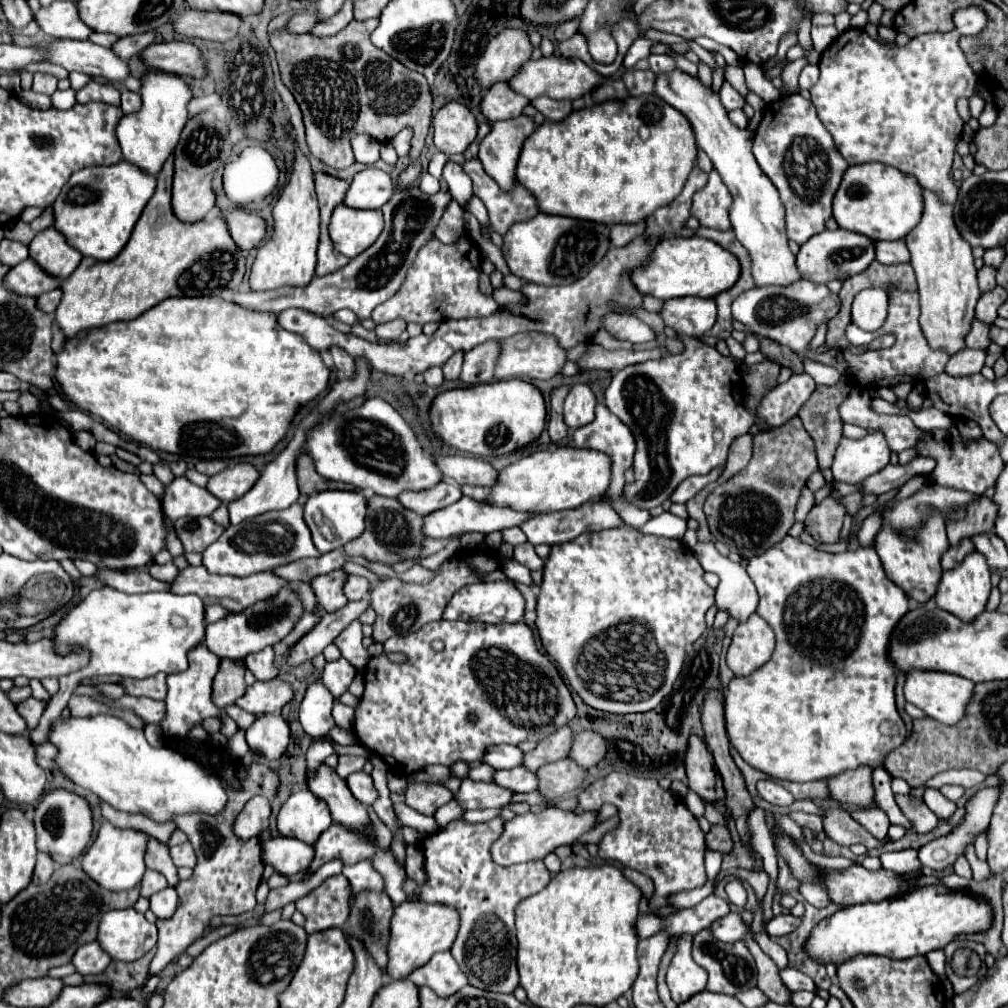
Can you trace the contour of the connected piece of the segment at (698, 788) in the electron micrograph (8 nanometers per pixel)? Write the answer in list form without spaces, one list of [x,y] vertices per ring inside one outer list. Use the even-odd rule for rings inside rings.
[[[691,735],[687,741],[685,771],[689,779],[689,789],[695,791],[705,801],[723,801],[723,781],[715,769],[713,755],[709,753],[703,739]]]

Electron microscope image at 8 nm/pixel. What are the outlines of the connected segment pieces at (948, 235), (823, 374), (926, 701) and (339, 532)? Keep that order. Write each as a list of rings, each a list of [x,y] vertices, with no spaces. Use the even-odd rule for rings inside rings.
[[[923,189],[925,195],[925,211],[921,223],[905,237],[907,247],[911,251],[911,265],[919,283],[921,297],[921,329],[931,349],[941,349],[947,355],[955,355],[963,351],[965,337],[971,331],[973,309],[981,297],[977,287],[977,269],[973,265],[971,247],[959,239],[959,231],[955,231],[955,223],[951,219],[953,205],[943,205],[935,197],[933,191]]]
[[[807,361],[807,363],[805,363],[805,371],[815,379],[817,385],[825,385],[825,387],[837,385],[837,383],[843,379],[841,371],[837,371],[837,369],[831,367],[831,365],[817,363],[817,361]]]
[[[911,671],[911,675],[907,675],[907,683],[905,683],[907,703],[913,703],[927,717],[933,717],[947,725],[951,725],[963,717],[967,699],[971,699],[971,691],[973,691],[973,683],[969,679],[957,677],[951,673],[937,673],[937,671]]]
[[[321,491],[309,495],[305,503],[305,523],[313,535],[313,543],[321,553],[329,553],[333,549],[341,549],[345,543],[357,539],[365,529],[365,511],[367,499],[365,495],[355,491]]]

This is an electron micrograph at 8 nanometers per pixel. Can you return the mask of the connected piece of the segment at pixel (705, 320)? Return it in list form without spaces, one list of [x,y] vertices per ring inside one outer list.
[[[677,297],[665,301],[661,315],[665,325],[673,327],[677,333],[701,337],[717,321],[717,303],[715,299],[703,297]]]

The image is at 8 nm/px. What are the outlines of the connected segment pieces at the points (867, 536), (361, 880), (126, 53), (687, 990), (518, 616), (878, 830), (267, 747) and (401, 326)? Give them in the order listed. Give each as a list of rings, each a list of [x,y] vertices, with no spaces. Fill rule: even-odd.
[[[874,511],[862,523],[858,532],[859,544],[863,547],[872,546],[876,534],[882,527],[881,513]]]
[[[359,861],[355,865],[345,865],[343,867],[343,875],[351,883],[353,891],[381,889],[383,887],[383,879],[379,879],[379,873],[367,861]]]
[[[147,33],[147,35],[129,35],[127,39],[119,39],[115,45],[111,45],[111,51],[121,59],[131,59],[133,55],[137,55],[139,51],[143,51],[147,45],[153,43],[153,33]]]
[[[679,935],[679,951],[667,969],[667,985],[677,1005],[695,993],[701,993],[707,985],[707,971],[701,969],[691,957],[691,943],[693,936]]]
[[[511,581],[471,583],[453,595],[451,603],[443,611],[443,619],[447,619],[447,621],[481,621],[481,623],[517,623],[523,619],[523,611],[525,611],[525,599]]]
[[[861,809],[861,811],[855,811],[851,813],[851,817],[863,825],[871,835],[875,835],[877,839],[885,839],[887,837],[887,829],[889,829],[889,819],[887,815],[881,811],[881,809]]]
[[[261,715],[247,729],[247,743],[253,753],[265,759],[279,759],[289,745],[289,725],[281,715]]]
[[[395,319],[391,323],[383,323],[383,325],[377,325],[375,327],[375,333],[379,339],[397,339],[403,331],[405,331],[405,323],[401,319]]]

